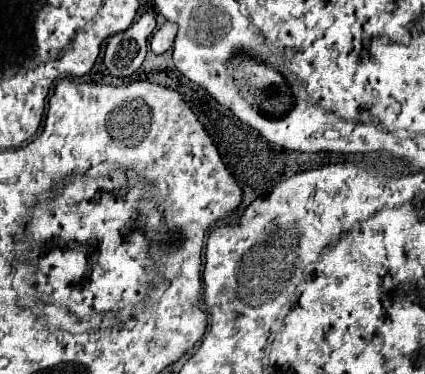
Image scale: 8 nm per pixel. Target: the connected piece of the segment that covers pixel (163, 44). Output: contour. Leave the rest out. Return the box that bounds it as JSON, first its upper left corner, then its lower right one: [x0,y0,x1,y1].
[150,21,176,53]

